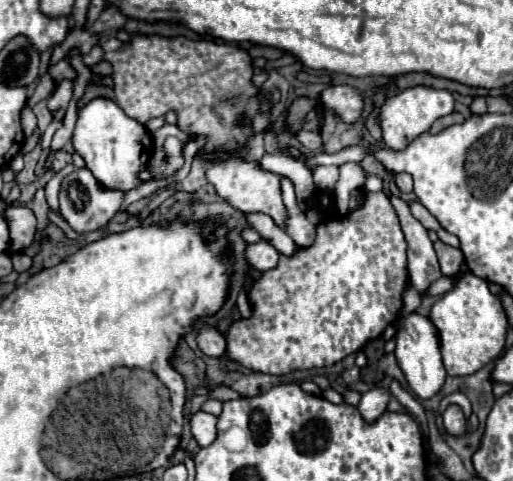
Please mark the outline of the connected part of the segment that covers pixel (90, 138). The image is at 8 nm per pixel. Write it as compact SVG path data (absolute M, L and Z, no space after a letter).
M93 99L79 111L77 127L73 131L73 147L83 157L85 169L93 173L97 183L111 191L131 191L137 189L143 181L139 173L147 167L153 151L151 135L145 125L125 115L125 111L109 99Z

